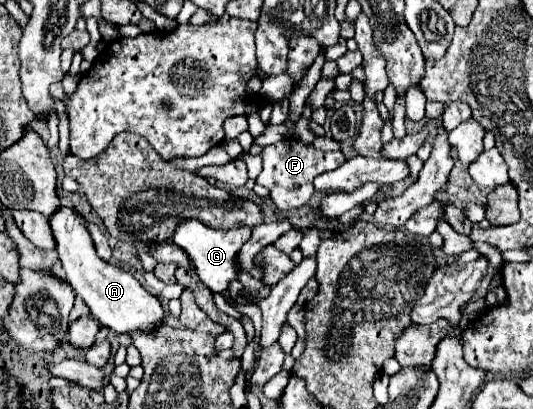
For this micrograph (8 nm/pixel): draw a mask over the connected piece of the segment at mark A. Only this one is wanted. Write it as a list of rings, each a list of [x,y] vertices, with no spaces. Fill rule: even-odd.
[[[61,207],[51,219],[51,229],[57,241],[57,253],[59,261],[67,273],[67,281],[73,287],[73,291],[87,303],[91,309],[91,315],[103,325],[109,327],[115,333],[131,335],[135,331],[151,333],[155,331],[163,319],[165,311],[155,295],[151,295],[129,271],[105,263],[101,257],[97,257],[97,251],[93,247],[93,239],[83,223],[83,219],[69,207]]]

